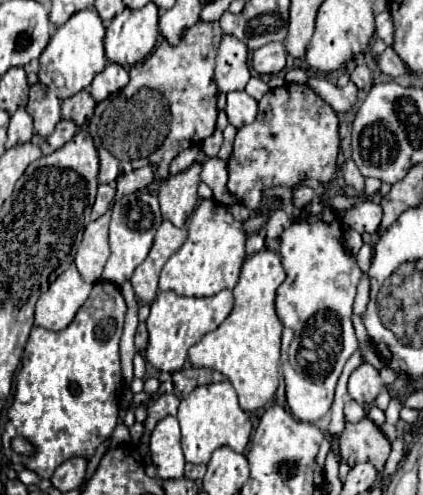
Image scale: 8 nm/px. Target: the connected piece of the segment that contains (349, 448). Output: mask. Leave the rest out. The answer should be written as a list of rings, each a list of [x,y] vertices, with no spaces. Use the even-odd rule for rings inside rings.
[[[365,417],[359,423],[347,423],[345,431],[337,437],[337,451],[341,461],[351,467],[355,463],[369,461],[377,467],[377,471],[381,471],[389,457],[391,445],[381,429]]]

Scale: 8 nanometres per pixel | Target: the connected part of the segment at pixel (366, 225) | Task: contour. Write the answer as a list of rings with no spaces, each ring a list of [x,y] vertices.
[[[365,199],[355,203],[351,209],[347,209],[343,215],[343,221],[359,233],[377,233],[381,217],[383,217],[381,207],[375,201]]]

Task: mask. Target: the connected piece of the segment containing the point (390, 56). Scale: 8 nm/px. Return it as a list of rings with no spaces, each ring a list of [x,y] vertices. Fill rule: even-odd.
[[[387,47],[377,59],[375,59],[375,65],[385,73],[385,75],[391,75],[391,77],[401,77],[407,73],[407,67],[403,65],[403,61],[399,61],[399,55]]]

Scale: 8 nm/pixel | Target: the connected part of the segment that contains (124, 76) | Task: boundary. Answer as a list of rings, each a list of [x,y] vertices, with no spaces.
[[[109,61],[109,63],[105,65],[105,69],[95,75],[95,79],[93,79],[93,83],[91,83],[91,97],[93,97],[95,101],[103,101],[103,99],[107,99],[111,93],[123,89],[123,85],[127,85],[127,81],[129,81],[127,69]]]

